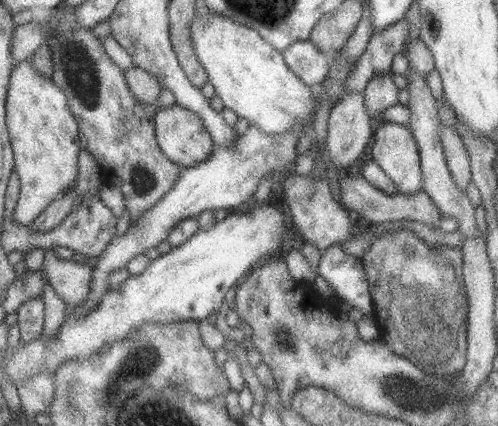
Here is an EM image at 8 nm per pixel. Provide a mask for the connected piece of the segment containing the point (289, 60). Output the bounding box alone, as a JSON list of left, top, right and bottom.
[280,40,331,89]

